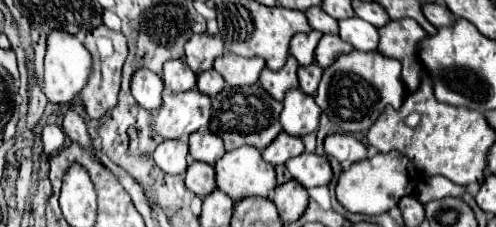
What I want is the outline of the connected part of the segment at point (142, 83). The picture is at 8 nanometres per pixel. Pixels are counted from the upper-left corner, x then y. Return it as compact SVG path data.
M136 70L132 76L132 96L136 98L136 102L148 110L148 112L156 112L162 104L162 90L164 90L164 82L158 74L150 72L150 70Z

